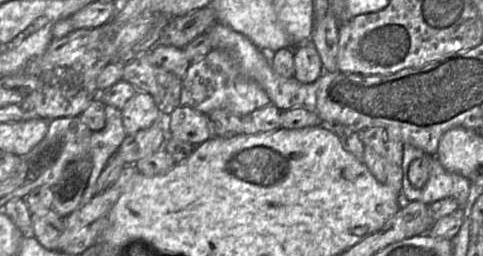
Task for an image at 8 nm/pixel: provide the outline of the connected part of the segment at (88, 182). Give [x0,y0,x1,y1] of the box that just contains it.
[51,105,127,219]

